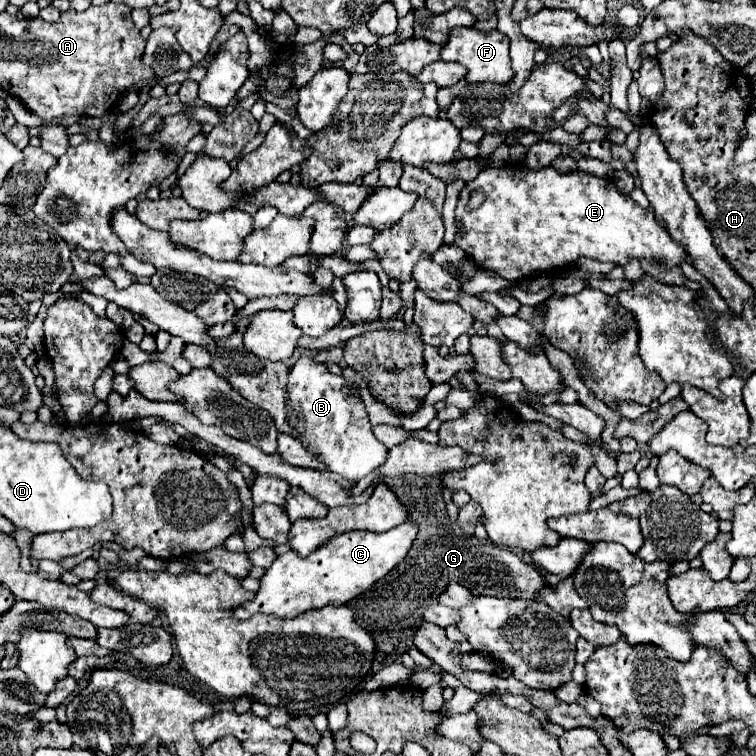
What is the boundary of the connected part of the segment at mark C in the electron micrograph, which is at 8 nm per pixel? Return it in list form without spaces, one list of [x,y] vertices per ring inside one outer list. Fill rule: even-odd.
[[[404,522],[384,534],[350,532],[336,540],[328,540],[320,552],[300,558],[292,550],[278,556],[264,576],[258,580],[260,588],[250,602],[244,602],[230,610],[232,616],[244,620],[256,612],[274,614],[280,618],[292,618],[310,608],[322,608],[326,604],[344,604],[350,598],[366,592],[376,580],[384,578],[406,556],[412,540],[416,538],[416,524]]]

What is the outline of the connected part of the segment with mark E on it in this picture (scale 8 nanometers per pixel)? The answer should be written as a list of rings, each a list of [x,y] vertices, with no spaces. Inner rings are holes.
[[[506,162],[502,168],[486,166],[474,180],[466,182],[460,192],[456,222],[460,224],[456,232],[454,244],[460,246],[470,260],[474,260],[480,268],[490,270],[506,280],[520,280],[530,276],[532,272],[556,270],[560,266],[574,264],[580,256],[594,258],[600,262],[624,264],[628,258],[648,258],[660,262],[664,268],[672,268],[686,260],[686,252],[680,244],[676,244],[666,228],[656,222],[654,210],[640,208],[632,198],[620,194],[610,178],[598,178],[586,172],[570,172],[562,174],[556,168],[528,170],[524,164]],[[472,190],[484,190],[486,200],[478,210],[468,210],[468,198]]]

